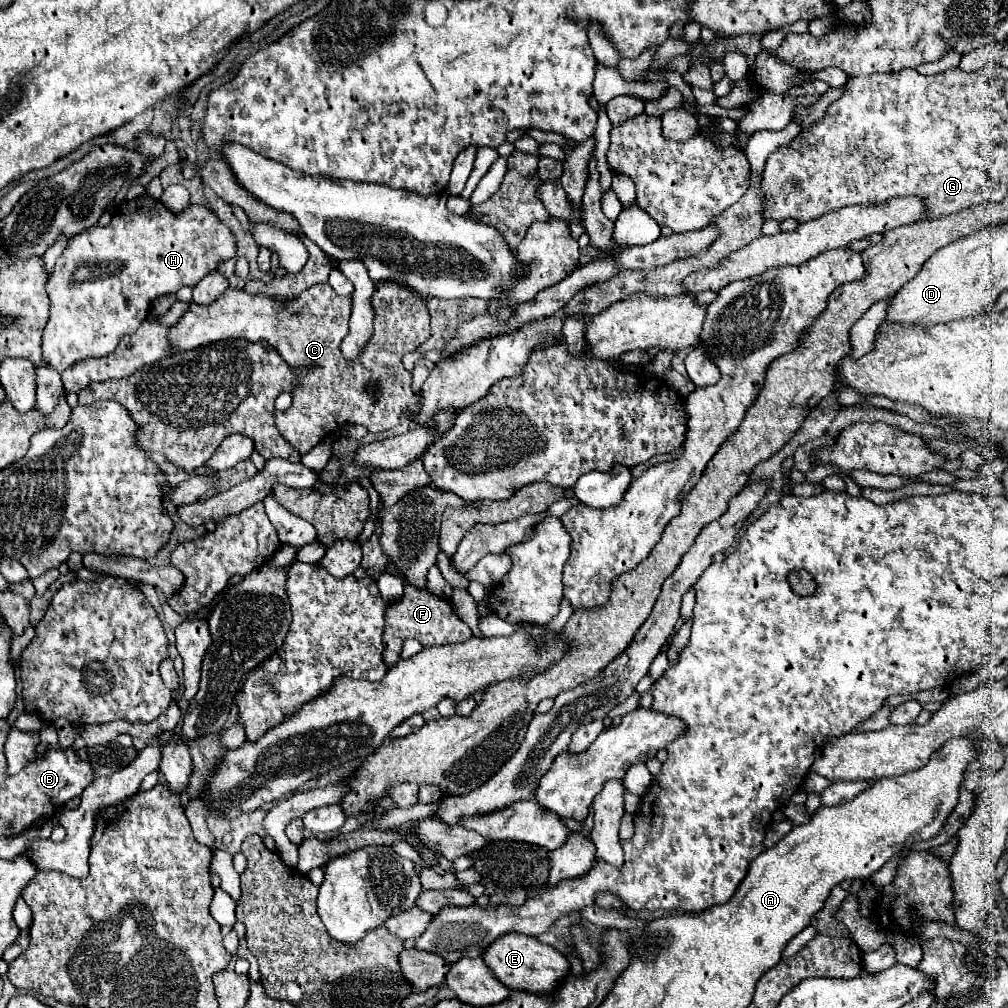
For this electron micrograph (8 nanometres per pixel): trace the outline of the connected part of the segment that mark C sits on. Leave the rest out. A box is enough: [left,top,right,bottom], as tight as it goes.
[169,282,429,456]

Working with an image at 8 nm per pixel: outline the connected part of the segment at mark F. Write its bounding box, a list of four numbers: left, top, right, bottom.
[383,588,471,666]

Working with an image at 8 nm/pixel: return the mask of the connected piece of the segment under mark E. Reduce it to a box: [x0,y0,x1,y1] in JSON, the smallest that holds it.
[483,934,569,994]

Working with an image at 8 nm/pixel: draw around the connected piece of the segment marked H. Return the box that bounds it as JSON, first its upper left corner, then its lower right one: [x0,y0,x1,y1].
[41,194,237,370]

